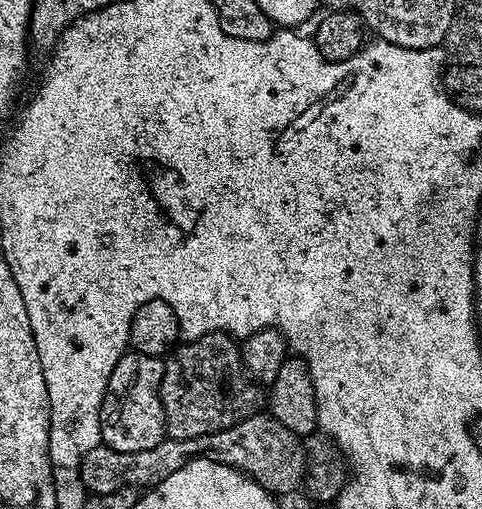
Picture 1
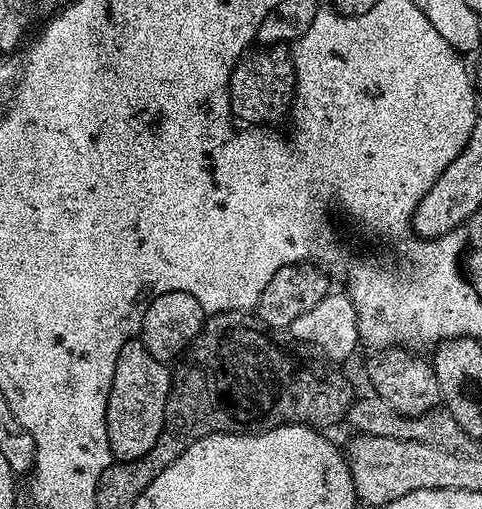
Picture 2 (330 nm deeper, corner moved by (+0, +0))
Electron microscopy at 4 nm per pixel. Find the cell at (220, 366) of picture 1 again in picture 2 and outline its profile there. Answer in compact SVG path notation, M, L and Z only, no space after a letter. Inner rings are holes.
M244 310L239 312L218 312L209 315L204 321L202 330L194 337L183 353L179 364L180 369L175 369L172 377L172 389L166 402L166 424L171 431L185 438L213 436L219 432L265 432L266 430L274 430L283 424L306 424L321 428L328 424L343 421L352 401L356 398L356 392L354 392L349 380L331 365L333 363L327 357L313 351L309 345L304 344L301 340L296 340L291 334L285 334L275 328L267 328L259 318Z

